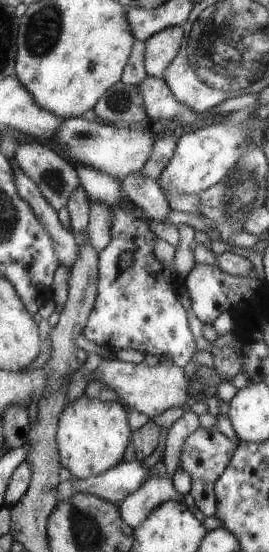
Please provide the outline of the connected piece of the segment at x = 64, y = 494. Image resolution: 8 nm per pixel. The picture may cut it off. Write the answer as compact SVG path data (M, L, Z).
M138 459L121 462L98 476L87 479L71 477L58 485L59 502L71 499L77 492L96 495L119 505L131 492L134 492L148 480L148 467Z

